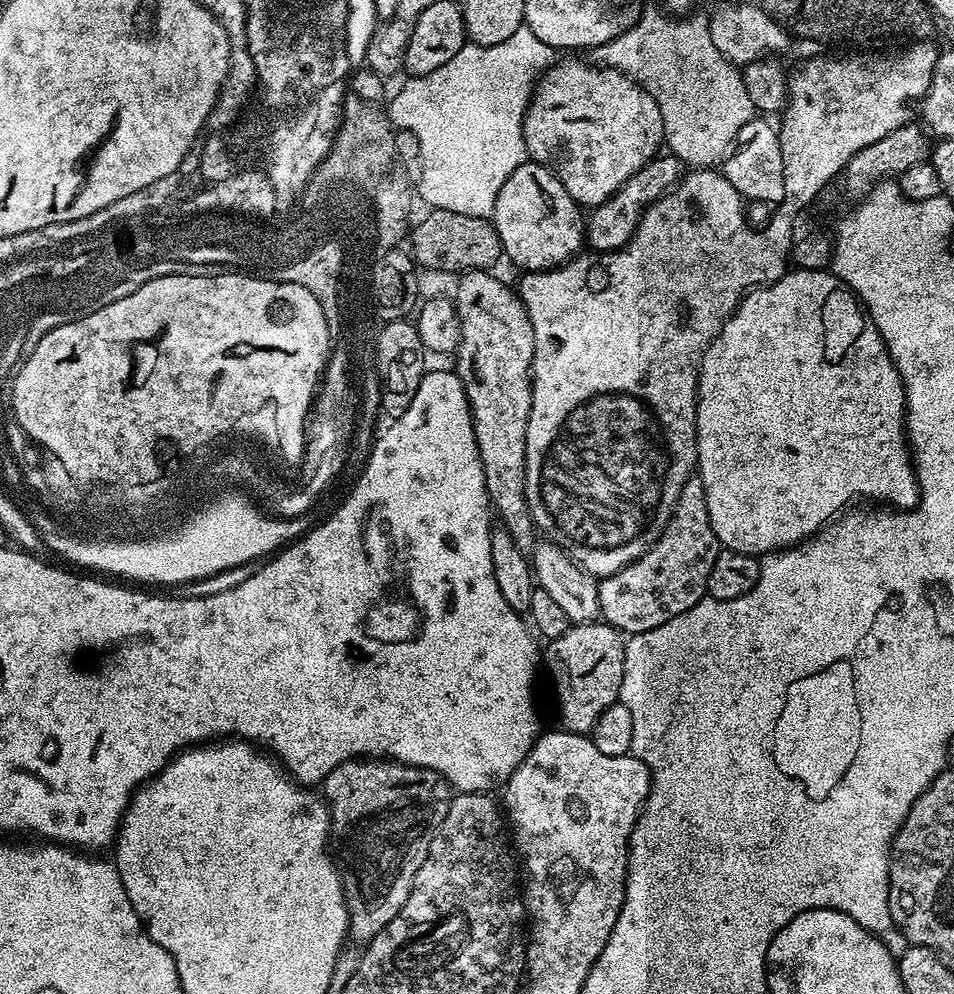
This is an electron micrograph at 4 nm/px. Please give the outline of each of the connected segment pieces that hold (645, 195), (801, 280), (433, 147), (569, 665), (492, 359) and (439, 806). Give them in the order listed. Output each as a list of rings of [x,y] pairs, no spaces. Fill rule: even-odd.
[[[671,154],[657,155],[638,174],[634,174],[606,202],[595,205],[586,216],[586,244],[594,252],[613,252],[630,242],[642,214],[659,200],[682,175],[682,162]]]
[[[797,267],[795,269],[796,272],[792,271],[785,271],[781,280],[776,280],[773,284],[765,284],[759,288],[753,288],[745,295],[744,299],[740,301],[740,305],[733,310],[732,315],[725,320],[724,325],[720,328],[720,333],[712,340],[711,346],[705,350],[696,378],[696,468],[698,469],[698,475],[702,478],[702,486],[706,490],[706,510],[710,510],[710,526],[714,526],[714,534],[720,539],[721,545],[727,551],[750,554],[757,558],[763,558],[769,552],[779,552],[785,548],[793,547],[815,536],[833,517],[843,513],[851,505],[848,504],[851,500],[856,500],[859,496],[869,496],[872,500],[884,500],[880,502],[896,510],[911,510],[915,508],[916,503],[920,500],[920,485],[916,483],[916,469],[912,462],[911,451],[906,443],[904,382],[900,378],[900,372],[896,368],[896,363],[890,358],[884,339],[878,334],[878,330],[874,326],[874,322],[869,318],[864,305],[856,299],[855,292],[846,287],[831,271],[802,267]]]
[[[522,26],[518,30],[514,30],[514,34],[510,34],[510,38],[506,38],[506,42],[498,42],[494,46],[465,42],[462,50],[458,50],[458,54],[454,54],[454,58],[450,58],[450,62],[446,62],[446,66],[438,66],[438,70],[425,76],[405,79],[405,84],[393,96],[391,93],[386,104],[388,118],[397,129],[405,128],[406,131],[412,132],[411,139],[418,146],[422,146],[422,178],[418,185],[418,196],[419,199],[421,196],[428,203],[429,209],[441,208],[457,214],[491,217],[494,202],[498,198],[498,190],[502,190],[502,182],[506,182],[506,178],[510,178],[510,174],[514,170],[518,170],[518,166],[529,159],[528,147],[524,141],[524,115],[528,109],[528,103],[532,100],[532,89],[536,81],[552,67],[553,63],[554,49],[546,46],[546,42],[542,42],[542,38],[536,37],[534,30]]]
[[[603,622],[572,624],[566,634],[547,641],[542,660],[545,665],[548,663],[552,684],[556,687],[556,700],[560,703],[559,727],[563,731],[591,733],[600,715],[619,701],[625,643],[621,633]]]
[[[488,270],[465,271],[456,284],[455,316],[460,320],[460,344],[454,359],[454,371],[459,376],[468,407],[472,410],[474,438],[484,471],[484,481],[491,507],[500,515],[499,523],[514,538],[525,554],[538,543],[538,529],[532,522],[526,498],[526,422],[530,422],[532,405],[532,359],[534,358],[534,326],[524,309],[524,303]]]
[[[357,758],[342,762],[322,781],[323,788],[323,799],[330,805],[330,855],[336,865],[336,871],[340,873],[340,881],[342,882],[344,901],[348,911],[348,936],[351,939],[354,938],[361,940],[361,942],[367,942],[373,940],[387,926],[390,918],[394,918],[394,914],[398,914],[398,910],[402,910],[402,906],[412,889],[414,878],[426,858],[432,836],[436,833],[436,828],[442,822],[442,818],[446,818],[446,810],[448,809],[449,802],[452,801],[454,792],[448,781],[434,770],[419,768],[413,764],[400,764],[397,760],[387,758]]]

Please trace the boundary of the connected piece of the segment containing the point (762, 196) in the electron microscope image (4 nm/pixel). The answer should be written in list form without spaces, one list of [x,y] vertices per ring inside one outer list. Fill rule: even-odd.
[[[753,118],[738,130],[734,147],[723,157],[724,177],[734,186],[737,196],[751,202],[761,200],[775,206],[785,199],[786,158],[780,149],[780,134],[777,125],[768,118]]]

